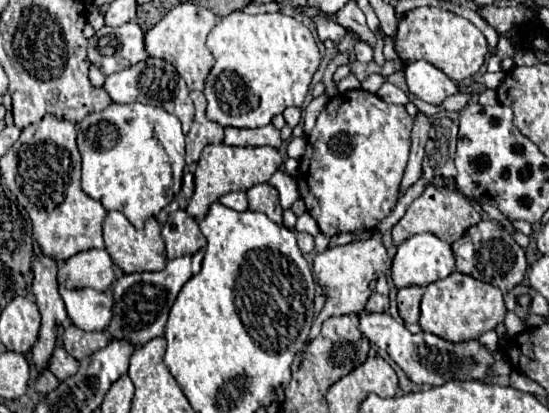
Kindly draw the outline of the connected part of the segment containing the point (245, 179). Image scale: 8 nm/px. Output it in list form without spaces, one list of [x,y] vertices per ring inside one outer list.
[[[210,144],[202,150],[198,160],[198,168],[194,172],[194,196],[188,202],[186,212],[196,220],[204,220],[208,206],[216,202],[220,196],[236,190],[250,190],[256,184],[264,184],[270,176],[282,166],[282,156],[272,146],[256,146],[256,148],[242,148],[242,146],[226,146],[226,144]]]

